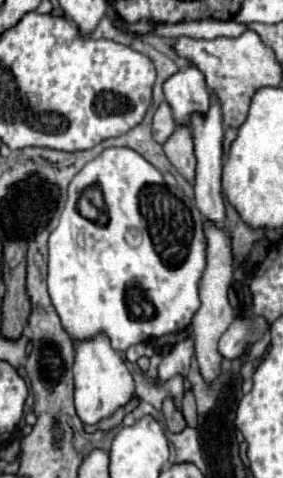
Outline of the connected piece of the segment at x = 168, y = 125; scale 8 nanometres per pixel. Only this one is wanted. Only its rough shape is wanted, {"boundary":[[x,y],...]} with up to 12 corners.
{"boundary":[[161,102],[153,116],[153,138],[163,144],[175,130],[173,110]]}

